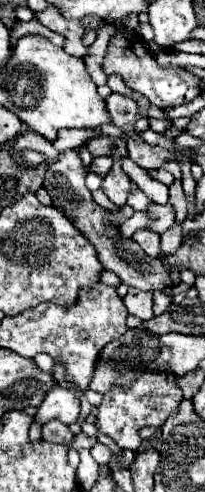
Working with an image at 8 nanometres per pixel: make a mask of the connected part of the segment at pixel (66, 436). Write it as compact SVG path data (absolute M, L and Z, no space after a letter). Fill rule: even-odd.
M46 422L46 426L42 426L42 440L70 444L74 440L74 434L70 432L68 426L62 426L62 422Z

